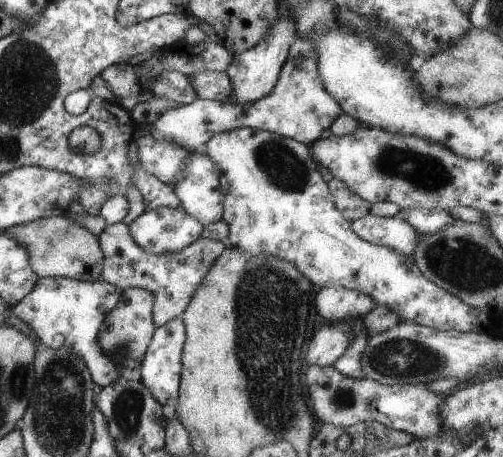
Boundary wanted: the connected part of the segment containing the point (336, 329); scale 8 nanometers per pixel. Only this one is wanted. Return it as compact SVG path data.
M327 322L311 338L311 344L307 350L307 364L321 367L334 366L347 349L351 338L353 338L351 322L347 324Z

